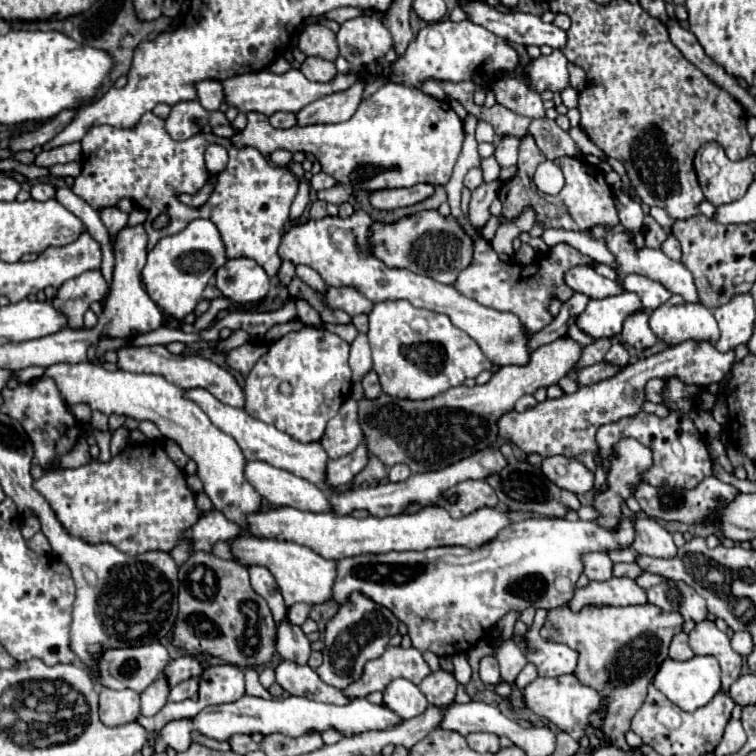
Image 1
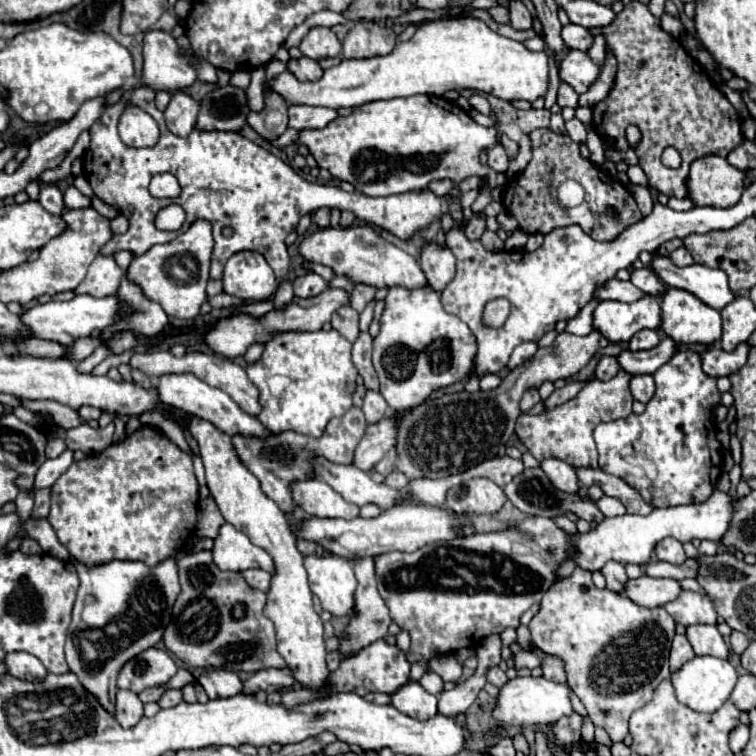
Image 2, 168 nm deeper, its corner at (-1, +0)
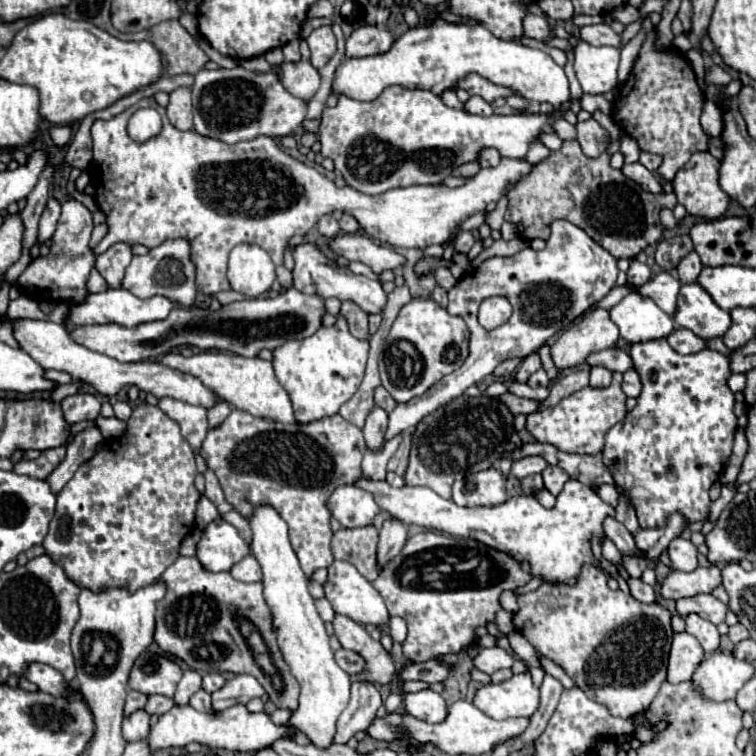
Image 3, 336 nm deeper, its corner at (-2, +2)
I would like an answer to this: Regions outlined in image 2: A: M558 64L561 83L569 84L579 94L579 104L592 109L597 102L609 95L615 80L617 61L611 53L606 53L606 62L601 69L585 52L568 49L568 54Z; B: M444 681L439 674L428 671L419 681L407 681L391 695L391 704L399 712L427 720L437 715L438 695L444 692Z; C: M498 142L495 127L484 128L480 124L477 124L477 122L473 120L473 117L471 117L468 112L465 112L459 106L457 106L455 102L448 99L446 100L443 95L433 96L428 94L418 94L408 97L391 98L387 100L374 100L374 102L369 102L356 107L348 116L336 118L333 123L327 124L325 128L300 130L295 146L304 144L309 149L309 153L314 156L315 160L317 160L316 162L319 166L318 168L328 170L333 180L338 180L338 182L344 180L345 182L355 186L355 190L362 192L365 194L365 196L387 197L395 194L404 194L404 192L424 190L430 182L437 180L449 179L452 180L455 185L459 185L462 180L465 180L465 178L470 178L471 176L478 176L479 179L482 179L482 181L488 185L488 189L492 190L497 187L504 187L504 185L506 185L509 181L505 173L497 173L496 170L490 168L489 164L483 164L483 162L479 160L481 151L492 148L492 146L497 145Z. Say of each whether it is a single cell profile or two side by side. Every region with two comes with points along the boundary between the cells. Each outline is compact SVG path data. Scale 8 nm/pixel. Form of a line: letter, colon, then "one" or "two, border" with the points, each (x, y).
A: two, border (600, 69), (588, 88), (579, 95)
B: two, border (418, 681), (426, 691), (437, 696)
C: one

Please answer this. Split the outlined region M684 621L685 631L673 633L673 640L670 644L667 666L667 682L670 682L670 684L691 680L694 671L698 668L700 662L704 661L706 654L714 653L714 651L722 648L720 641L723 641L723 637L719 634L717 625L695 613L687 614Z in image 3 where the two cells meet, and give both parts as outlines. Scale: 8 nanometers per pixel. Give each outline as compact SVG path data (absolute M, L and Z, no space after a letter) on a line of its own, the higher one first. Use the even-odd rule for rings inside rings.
M691 613L684 617L685 632L692 634L700 645L704 649L705 654L714 653L714 651L720 650L720 641L723 641L723 637L719 634L717 625L712 622L701 618L698 614Z
M682 631L673 633L667 666L667 682L678 684L691 680L694 671L704 661L706 654L700 642Z

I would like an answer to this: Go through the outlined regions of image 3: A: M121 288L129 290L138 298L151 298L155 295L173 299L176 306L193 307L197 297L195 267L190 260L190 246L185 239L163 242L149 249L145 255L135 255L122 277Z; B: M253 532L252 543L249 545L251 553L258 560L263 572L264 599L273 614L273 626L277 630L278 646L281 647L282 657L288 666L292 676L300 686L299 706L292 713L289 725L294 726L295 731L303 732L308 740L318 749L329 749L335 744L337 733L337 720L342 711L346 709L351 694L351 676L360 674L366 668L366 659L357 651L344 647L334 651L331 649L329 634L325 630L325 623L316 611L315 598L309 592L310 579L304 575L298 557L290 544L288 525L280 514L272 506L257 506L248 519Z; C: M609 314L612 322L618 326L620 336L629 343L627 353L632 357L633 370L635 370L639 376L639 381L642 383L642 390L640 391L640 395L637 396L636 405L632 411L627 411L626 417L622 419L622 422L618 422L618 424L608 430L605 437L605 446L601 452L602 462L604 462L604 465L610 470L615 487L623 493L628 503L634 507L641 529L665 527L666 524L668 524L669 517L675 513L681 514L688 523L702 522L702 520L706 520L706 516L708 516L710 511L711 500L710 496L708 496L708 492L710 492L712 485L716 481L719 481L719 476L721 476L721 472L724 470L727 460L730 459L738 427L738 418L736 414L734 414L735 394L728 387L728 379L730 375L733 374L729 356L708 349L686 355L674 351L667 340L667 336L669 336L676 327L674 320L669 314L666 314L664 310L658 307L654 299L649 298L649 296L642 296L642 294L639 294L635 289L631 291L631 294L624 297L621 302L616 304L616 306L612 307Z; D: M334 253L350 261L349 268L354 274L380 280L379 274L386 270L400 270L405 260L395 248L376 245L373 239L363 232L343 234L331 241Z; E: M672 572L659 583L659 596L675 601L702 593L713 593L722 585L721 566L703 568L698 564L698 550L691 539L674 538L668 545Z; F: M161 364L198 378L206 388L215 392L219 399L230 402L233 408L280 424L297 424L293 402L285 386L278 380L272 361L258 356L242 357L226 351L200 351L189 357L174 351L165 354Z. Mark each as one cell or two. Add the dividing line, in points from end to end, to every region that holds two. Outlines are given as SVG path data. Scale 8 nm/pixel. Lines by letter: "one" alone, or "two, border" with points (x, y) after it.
A: one
B: two, border (334, 651), (335, 661), (350, 676)
C: two, border (666, 338), (636, 341), (629, 344)
D: two, border (350, 263), (353, 260), (361, 261), (378, 275)
E: two, border (699, 567), (691, 571), (672, 569)
F: one

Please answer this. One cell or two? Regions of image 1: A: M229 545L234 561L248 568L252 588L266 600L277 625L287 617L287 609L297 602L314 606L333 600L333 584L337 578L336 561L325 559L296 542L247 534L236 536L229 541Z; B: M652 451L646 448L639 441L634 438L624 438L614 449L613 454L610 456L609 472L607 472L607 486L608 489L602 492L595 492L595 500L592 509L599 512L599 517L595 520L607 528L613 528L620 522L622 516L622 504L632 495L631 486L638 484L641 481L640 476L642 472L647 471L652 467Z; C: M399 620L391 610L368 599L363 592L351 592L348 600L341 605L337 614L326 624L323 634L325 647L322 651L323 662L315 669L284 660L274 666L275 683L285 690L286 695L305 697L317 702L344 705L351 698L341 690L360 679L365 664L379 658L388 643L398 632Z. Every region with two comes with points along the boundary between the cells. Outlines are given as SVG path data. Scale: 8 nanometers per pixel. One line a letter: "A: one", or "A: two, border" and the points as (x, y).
A: two, border (248, 568), (251, 565), (265, 567), (275, 579), (283, 601), (288, 607)
B: one
C: two, border (315, 669), (315, 673), (323, 681), (332, 684), (340, 690)

